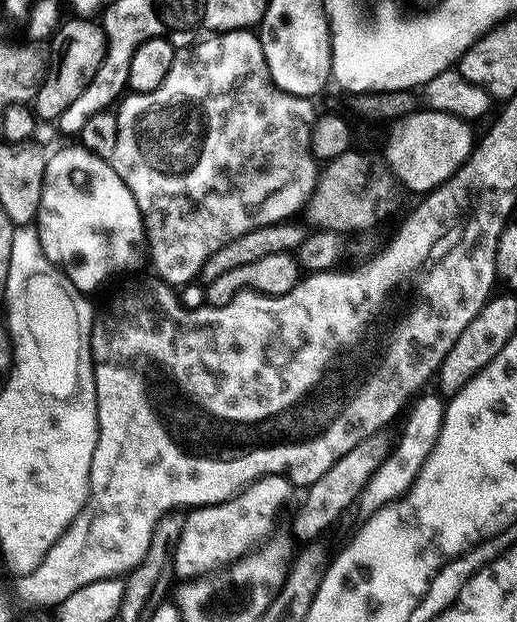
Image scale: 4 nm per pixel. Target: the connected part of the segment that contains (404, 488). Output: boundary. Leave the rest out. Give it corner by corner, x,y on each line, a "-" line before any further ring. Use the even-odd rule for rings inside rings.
437,396
434,397
420,398
414,407
412,405
409,408
410,414
408,414
409,411
405,414
407,417
406,422
402,425
402,434
393,442
388,459
384,459
384,463
380,463
378,470
362,488
360,505
362,503
366,511
383,509
385,505
403,497
412,487
418,472
424,467
428,455
432,455
432,447
436,447
438,436
442,430
442,420
446,414
446,405

